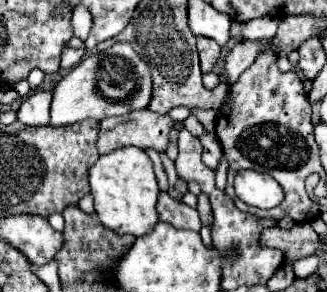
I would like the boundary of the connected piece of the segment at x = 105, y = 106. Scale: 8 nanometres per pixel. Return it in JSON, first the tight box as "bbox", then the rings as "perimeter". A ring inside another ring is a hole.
{"bbox":[51,44,151,126],"perimeter":[[[113,44],[105,52],[93,52],[73,66],[53,88],[51,126],[67,126],[87,118],[103,120],[105,116],[123,116],[147,108],[151,96],[149,66],[137,56],[131,44]]]}

